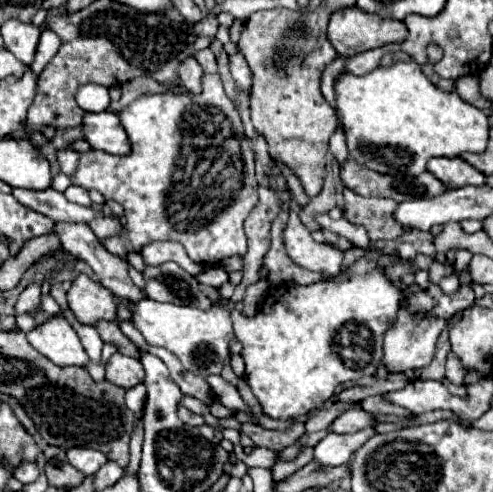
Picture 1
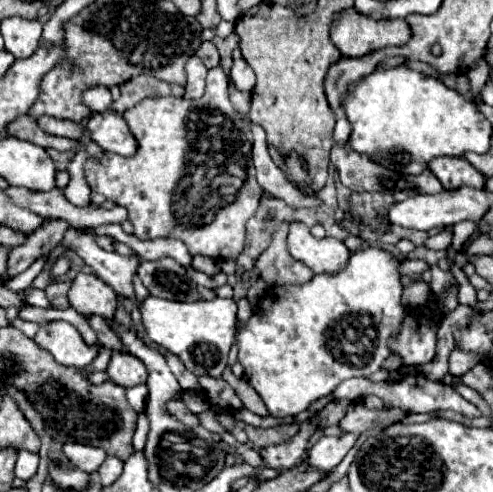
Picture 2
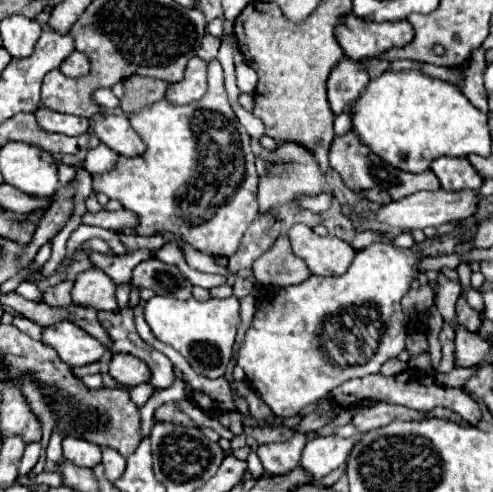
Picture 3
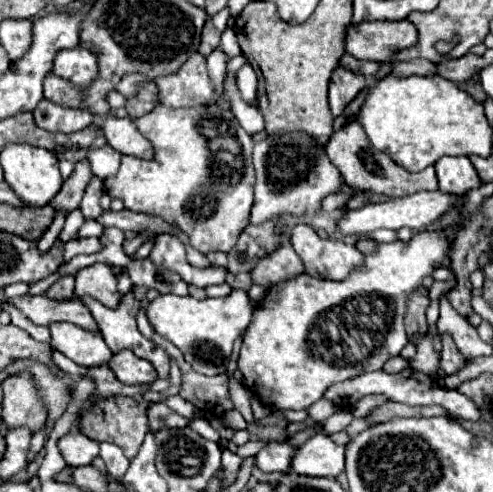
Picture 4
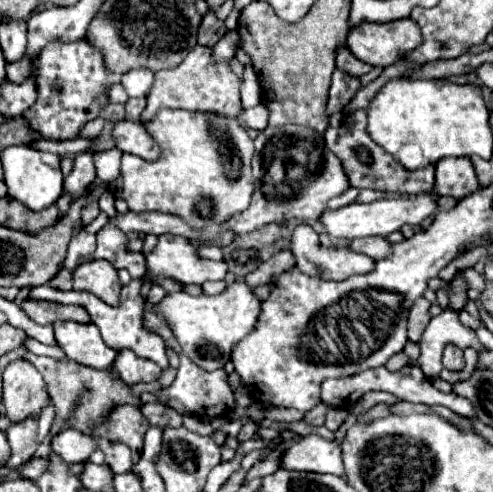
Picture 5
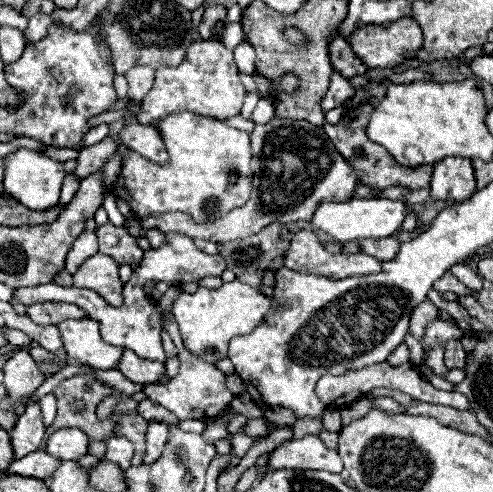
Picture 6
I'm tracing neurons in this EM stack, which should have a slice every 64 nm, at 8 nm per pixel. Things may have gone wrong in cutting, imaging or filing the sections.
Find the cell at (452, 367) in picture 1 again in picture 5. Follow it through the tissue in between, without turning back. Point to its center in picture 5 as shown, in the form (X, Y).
(445, 330)

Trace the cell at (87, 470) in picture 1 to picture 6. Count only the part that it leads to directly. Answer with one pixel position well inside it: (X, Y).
(68, 444)

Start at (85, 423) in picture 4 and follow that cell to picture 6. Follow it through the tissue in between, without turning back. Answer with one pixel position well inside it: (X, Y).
(133, 426)

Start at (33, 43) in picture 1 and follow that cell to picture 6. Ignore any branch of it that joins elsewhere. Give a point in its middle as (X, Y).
(11, 43)

